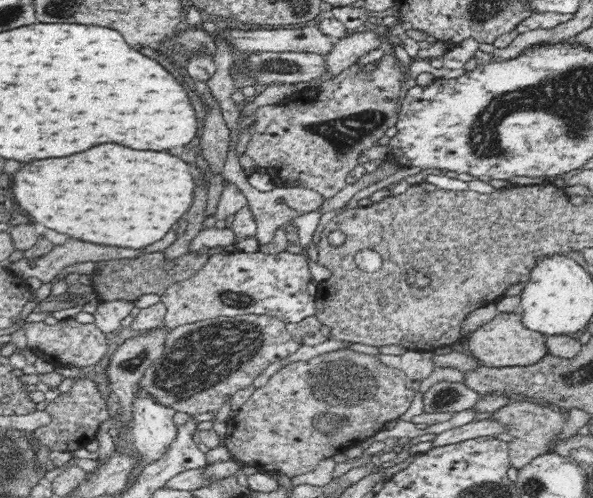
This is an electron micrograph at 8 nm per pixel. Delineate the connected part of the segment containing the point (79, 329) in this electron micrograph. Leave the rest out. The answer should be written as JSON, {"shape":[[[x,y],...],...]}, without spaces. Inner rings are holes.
{"shape":[[[70,318],[69,320],[60,320],[55,325],[47,325],[45,322],[26,322],[20,323],[25,331],[27,347],[40,349],[42,353],[56,358],[67,367],[86,368],[94,366],[107,355],[108,344],[104,340],[104,333],[98,327],[92,324],[80,324]]]}

